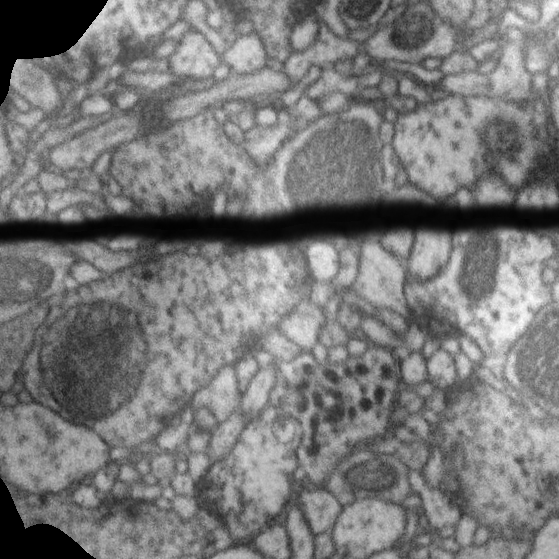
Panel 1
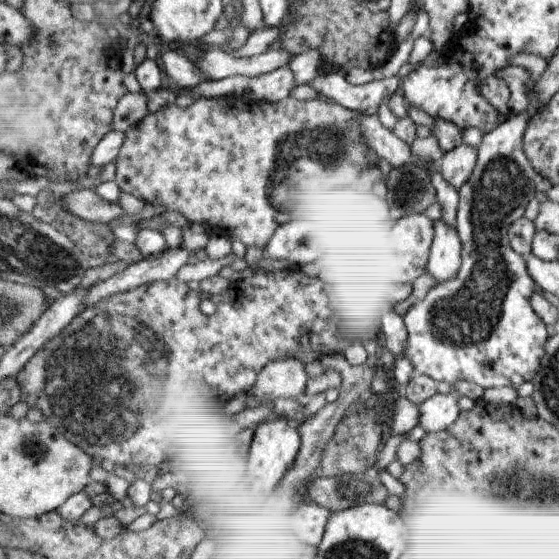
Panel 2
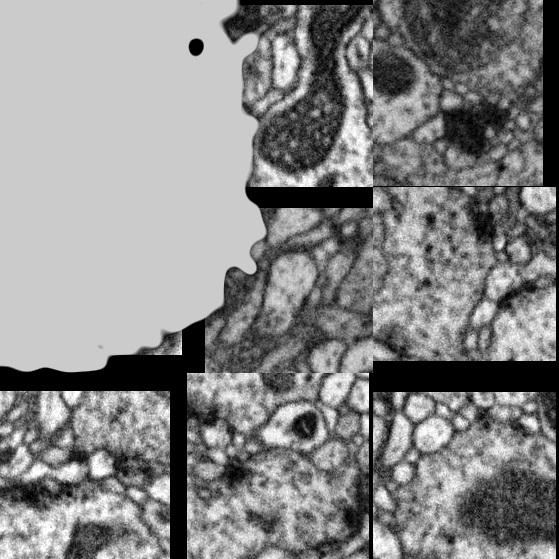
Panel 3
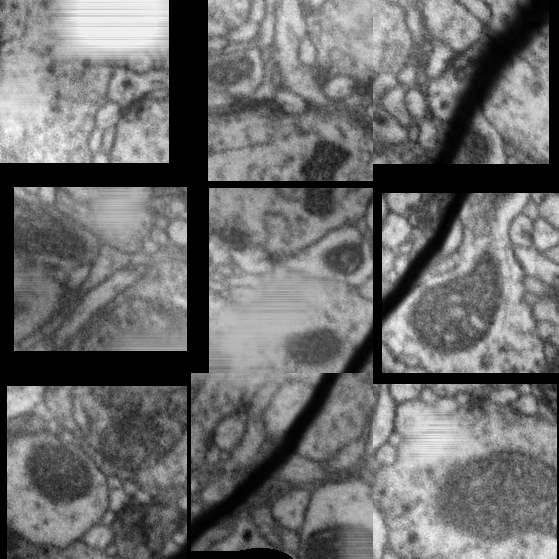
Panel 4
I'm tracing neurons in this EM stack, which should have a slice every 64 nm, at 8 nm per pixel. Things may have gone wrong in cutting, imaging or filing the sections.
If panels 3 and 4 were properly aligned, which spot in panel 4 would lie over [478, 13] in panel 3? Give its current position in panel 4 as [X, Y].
[144, 411]

